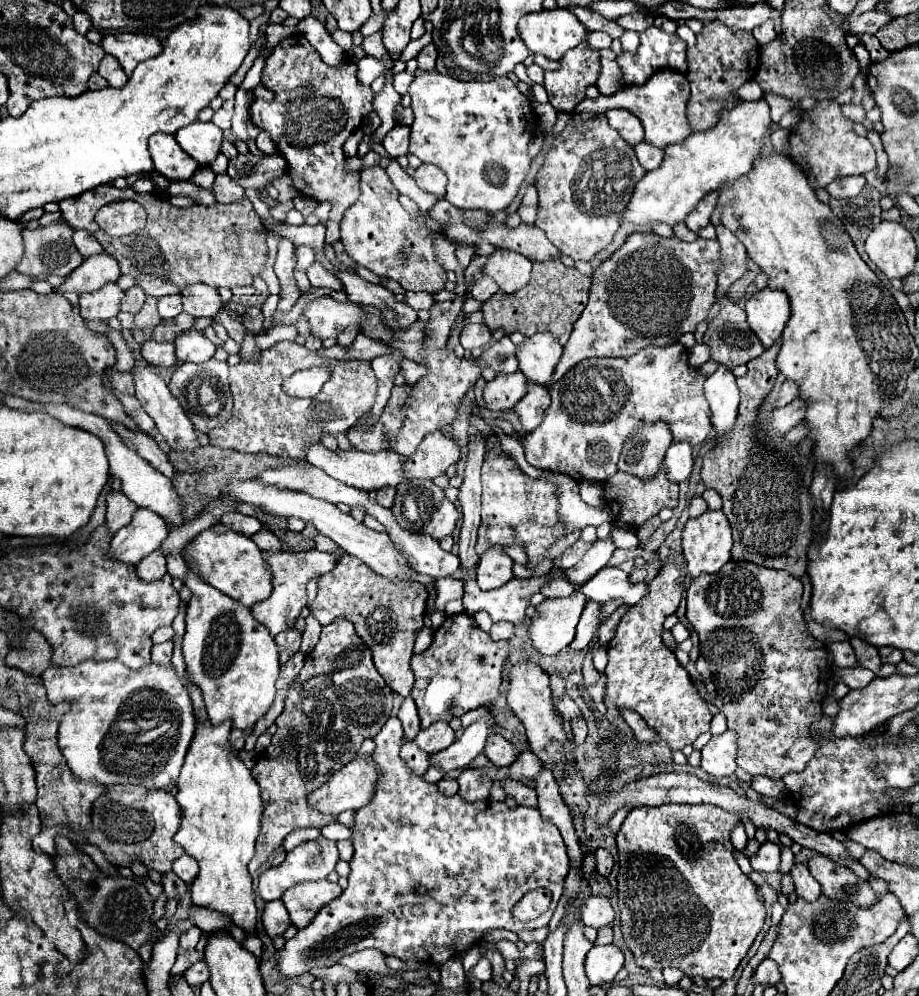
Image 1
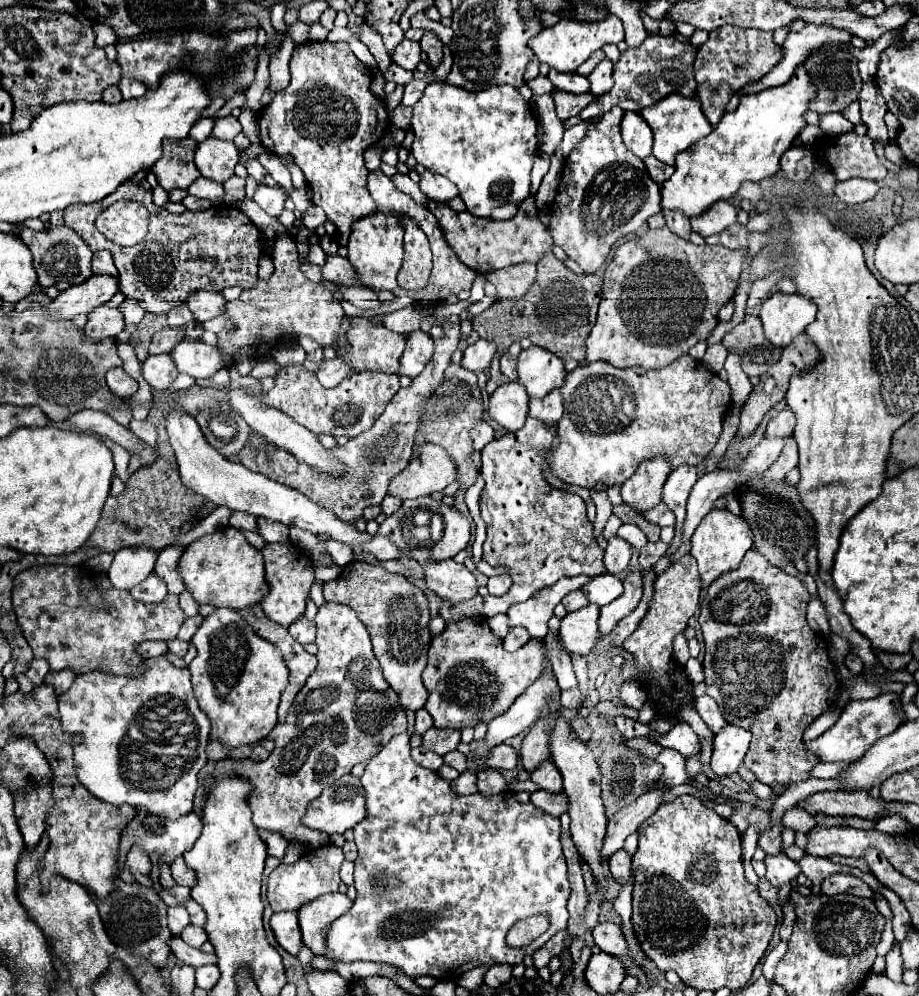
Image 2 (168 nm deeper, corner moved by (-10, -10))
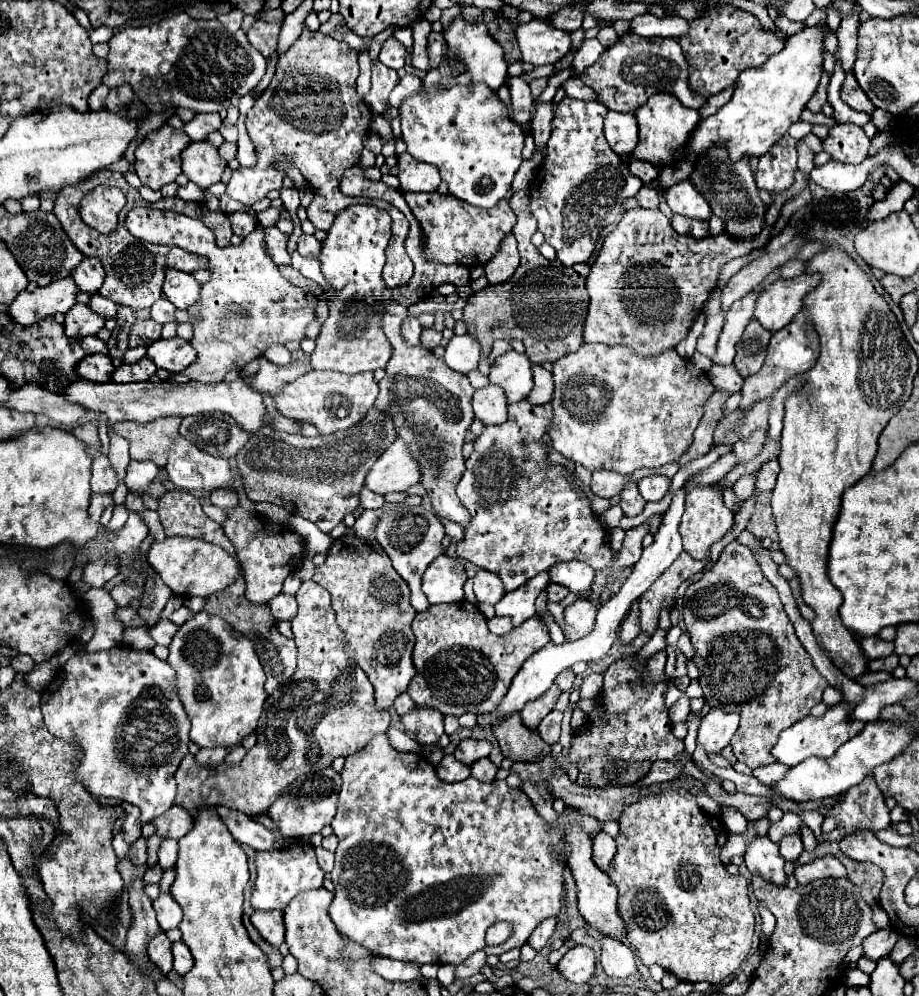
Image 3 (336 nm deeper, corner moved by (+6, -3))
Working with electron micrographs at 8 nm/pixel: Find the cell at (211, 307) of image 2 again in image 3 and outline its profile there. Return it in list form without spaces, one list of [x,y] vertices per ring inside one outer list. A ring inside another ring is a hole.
[[[166,269],[164,295],[176,305],[176,309],[192,307],[192,303],[196,303],[200,297],[200,289],[202,285],[194,279],[194,275],[176,269]]]

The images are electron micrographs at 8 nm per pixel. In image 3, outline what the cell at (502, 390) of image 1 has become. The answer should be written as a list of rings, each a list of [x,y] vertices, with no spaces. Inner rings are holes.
[[[488,385],[484,389],[478,389],[472,399],[474,415],[484,425],[502,425],[506,421],[506,397],[504,389],[498,385]]]

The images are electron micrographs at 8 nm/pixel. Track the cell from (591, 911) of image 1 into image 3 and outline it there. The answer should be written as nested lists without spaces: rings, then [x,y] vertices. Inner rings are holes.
[[[600,937],[602,943],[602,955],[600,963],[606,971],[608,977],[624,979],[632,973],[636,973],[636,961],[634,961],[634,951],[626,947],[622,941],[612,939],[612,937]]]

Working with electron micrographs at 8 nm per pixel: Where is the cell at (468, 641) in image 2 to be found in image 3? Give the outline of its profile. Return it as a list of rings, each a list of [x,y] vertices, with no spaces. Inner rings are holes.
[[[468,601],[432,605],[426,613],[416,615],[412,631],[416,635],[412,653],[416,675],[406,693],[418,707],[432,707],[442,715],[456,717],[468,711],[490,713],[506,695],[510,681],[522,663],[550,641],[548,627],[538,617],[528,619],[520,627],[514,627],[512,633],[498,637],[490,633],[478,607]]]

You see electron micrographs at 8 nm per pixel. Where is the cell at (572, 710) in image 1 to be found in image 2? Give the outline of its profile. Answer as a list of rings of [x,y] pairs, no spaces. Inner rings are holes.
[[[578,688],[564,690],[562,696],[560,696],[560,704],[570,708],[570,710],[578,710],[580,708],[580,690]]]

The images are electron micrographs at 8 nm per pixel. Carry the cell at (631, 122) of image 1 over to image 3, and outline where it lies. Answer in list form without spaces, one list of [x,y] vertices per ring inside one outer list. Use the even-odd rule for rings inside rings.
[[[608,111],[604,119],[604,135],[618,155],[630,155],[638,143],[638,125],[632,113]]]

